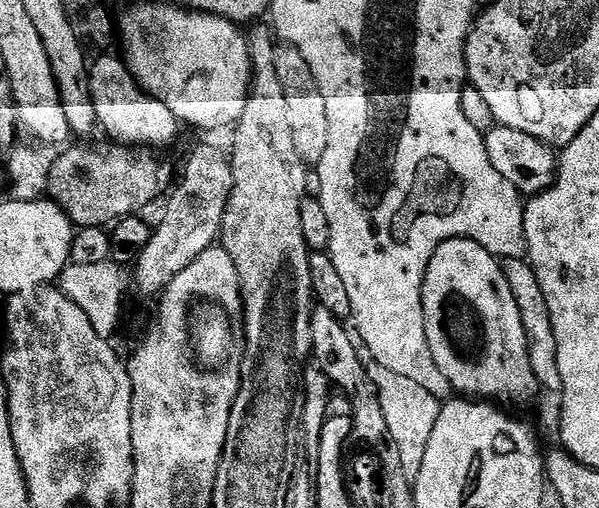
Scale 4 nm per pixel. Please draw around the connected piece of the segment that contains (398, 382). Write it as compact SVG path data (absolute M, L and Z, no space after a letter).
M369 360L366 367L370 383L374 384L379 402L382 404L382 413L386 423L389 424L390 435L393 436L397 464L402 466L406 480L414 485L422 469L423 456L426 455L430 434L434 431L438 415L441 414L441 400L419 386L417 382L387 370L377 361Z

